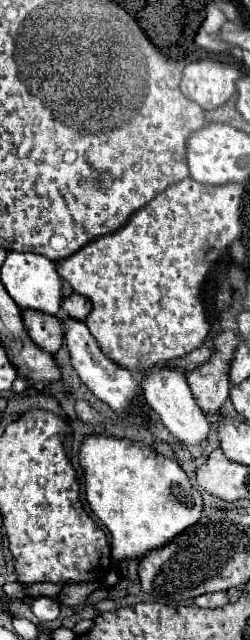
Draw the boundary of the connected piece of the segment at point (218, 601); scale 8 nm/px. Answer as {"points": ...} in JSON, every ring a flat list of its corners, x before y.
{"points":[[207,593,207,595,199,595,193,599,197,607,207,607,207,609,217,609,229,603,229,595,227,593]]}

